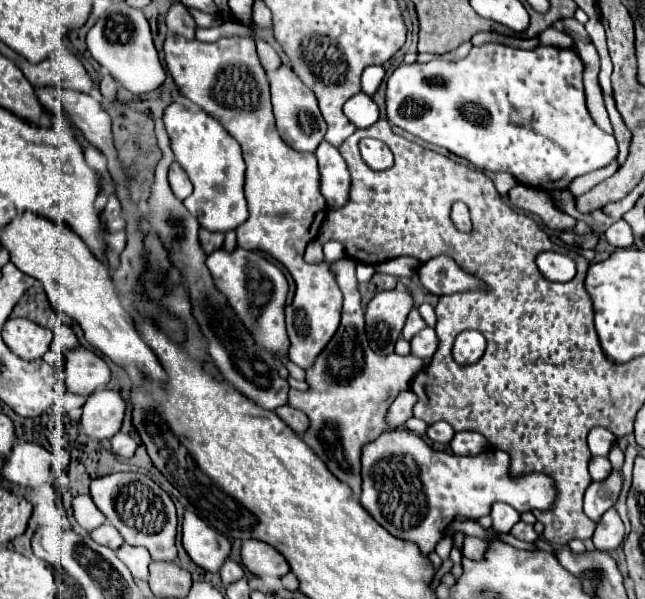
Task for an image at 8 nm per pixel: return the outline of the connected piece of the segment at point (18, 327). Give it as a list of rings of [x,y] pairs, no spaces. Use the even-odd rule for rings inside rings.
[[[10,318],[2,328],[6,346],[24,360],[42,358],[52,344],[52,330],[30,322],[28,318]]]

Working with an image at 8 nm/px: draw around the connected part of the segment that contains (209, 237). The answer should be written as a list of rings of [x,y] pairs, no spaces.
[[[200,228],[200,244],[206,254],[214,252],[216,248],[222,248],[224,244],[224,234],[222,232],[208,232],[206,228]]]

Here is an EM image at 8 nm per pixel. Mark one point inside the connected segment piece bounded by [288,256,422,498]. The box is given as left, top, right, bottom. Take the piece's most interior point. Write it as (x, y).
(349, 392)

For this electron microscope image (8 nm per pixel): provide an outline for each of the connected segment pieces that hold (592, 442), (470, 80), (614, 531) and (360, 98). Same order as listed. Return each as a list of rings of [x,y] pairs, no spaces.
[[[602,426],[592,428],[588,434],[588,446],[594,456],[606,456],[612,450],[614,442],[616,442],[616,436]]]
[[[498,42],[472,46],[470,54],[462,60],[436,58],[426,64],[400,64],[388,78],[388,122],[470,160],[476,168],[510,172],[520,184],[540,190],[566,190],[574,178],[600,170],[618,156],[616,138],[600,130],[590,118],[582,72],[584,64],[572,50],[552,46],[520,50]]]
[[[614,508],[606,510],[600,518],[600,522],[596,524],[596,530],[594,530],[594,536],[592,536],[592,542],[598,550],[616,550],[624,540],[624,524],[618,516],[618,512]]]
[[[358,92],[356,96],[352,96],[344,104],[344,114],[358,128],[368,128],[370,124],[374,124],[378,120],[378,106],[376,106],[376,102],[368,94]]]

